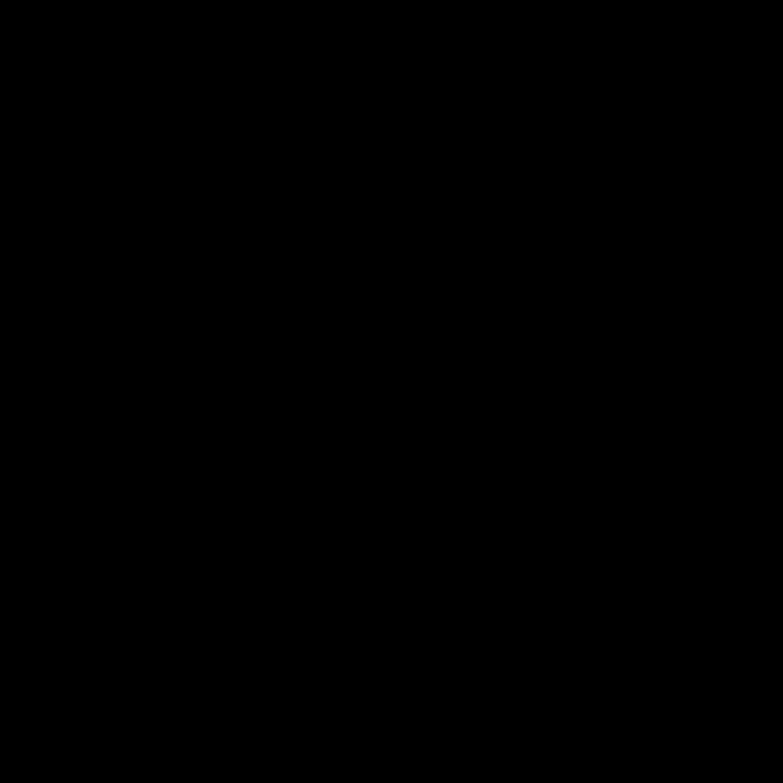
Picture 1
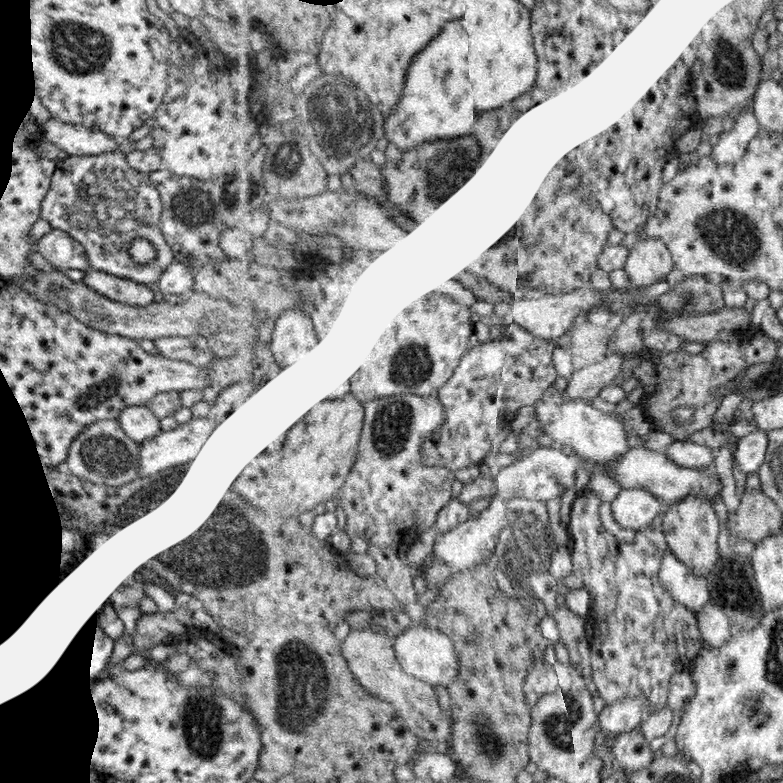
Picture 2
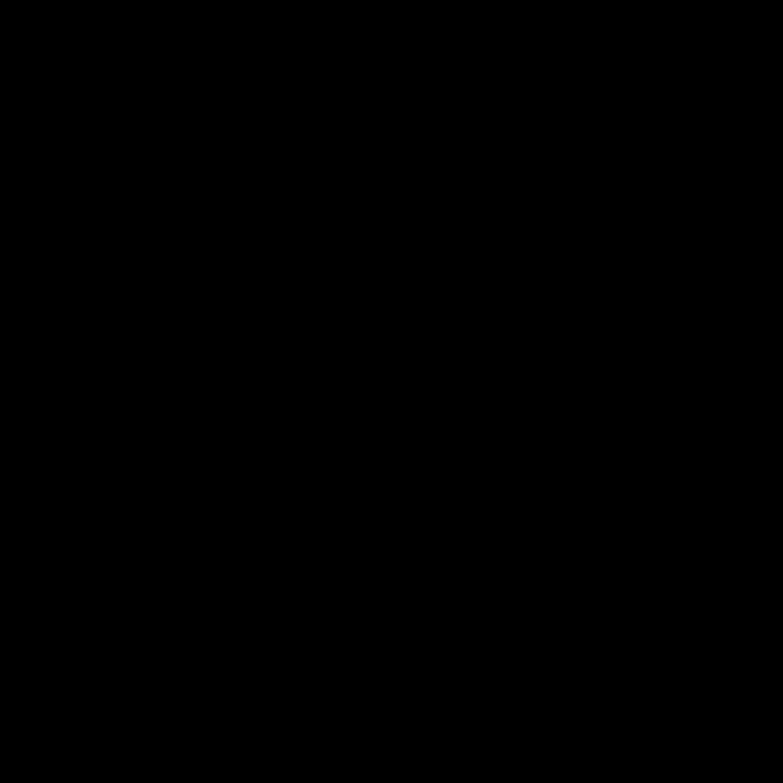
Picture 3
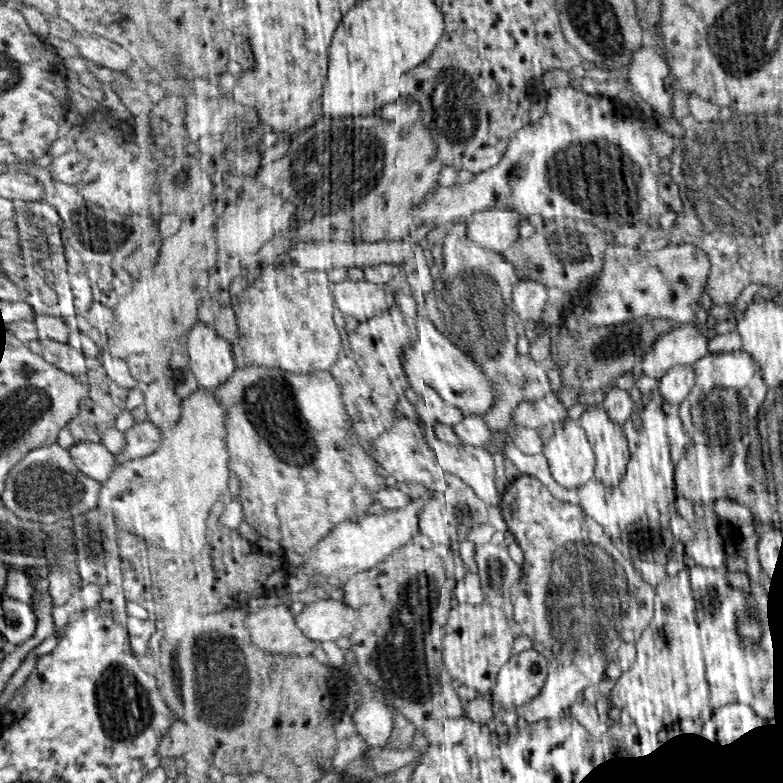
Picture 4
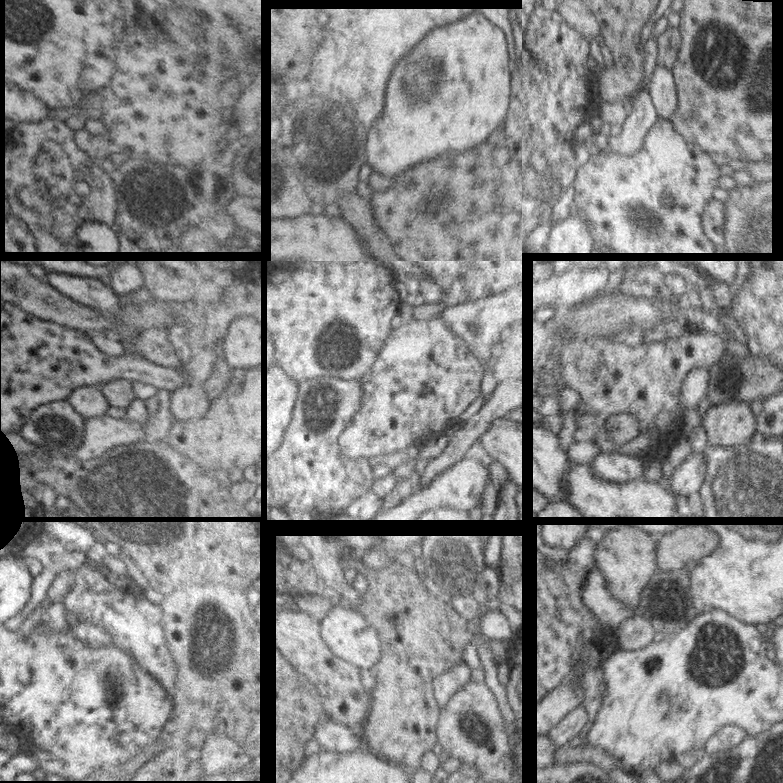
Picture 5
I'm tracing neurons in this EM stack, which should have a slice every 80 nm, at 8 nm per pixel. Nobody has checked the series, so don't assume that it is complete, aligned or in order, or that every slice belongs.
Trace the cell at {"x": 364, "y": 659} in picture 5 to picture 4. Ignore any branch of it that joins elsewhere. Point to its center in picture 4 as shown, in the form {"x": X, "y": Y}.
{"x": 328, "y": 620}

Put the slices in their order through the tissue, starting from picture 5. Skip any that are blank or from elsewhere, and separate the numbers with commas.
5, 2, 4

